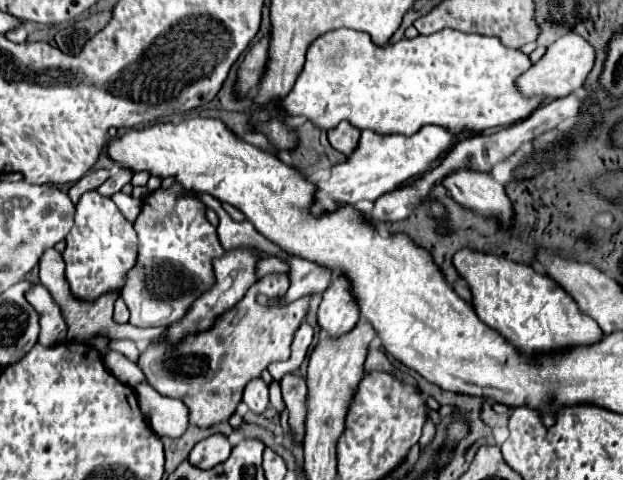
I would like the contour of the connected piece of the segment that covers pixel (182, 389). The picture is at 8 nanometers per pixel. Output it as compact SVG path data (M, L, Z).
M265 275L249 287L233 309L223 313L223 317L217 317L211 329L187 335L175 345L163 337L149 343L137 361L149 385L161 395L185 401L189 407L189 421L197 427L211 427L229 419L241 401L245 385L259 377L269 363L285 361L291 353L289 347L309 309L309 297L269 309L261 307L257 301L259 295L283 295L287 287L287 275Z

